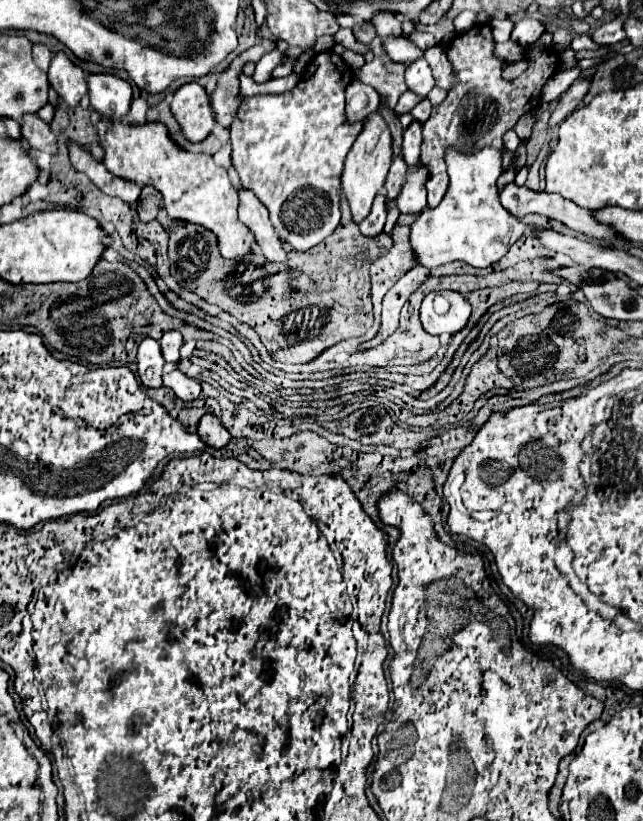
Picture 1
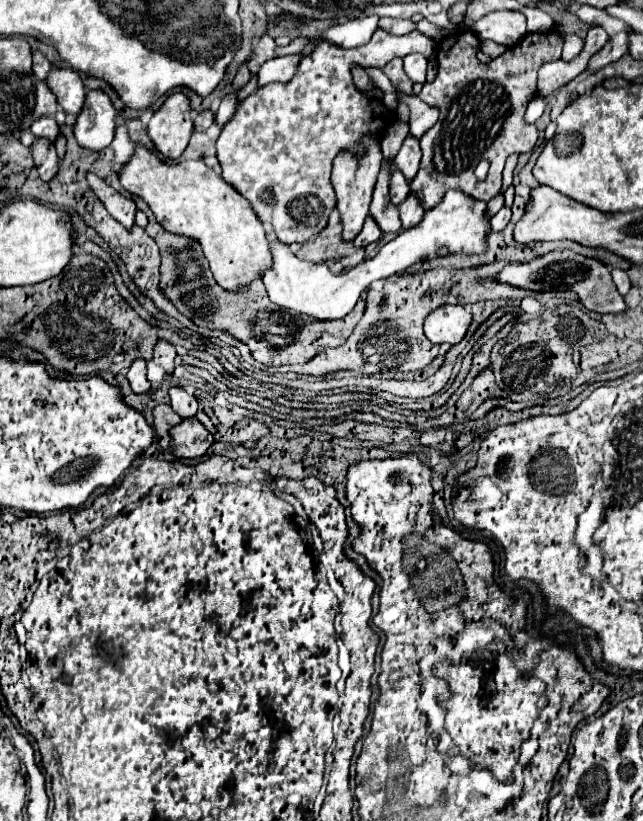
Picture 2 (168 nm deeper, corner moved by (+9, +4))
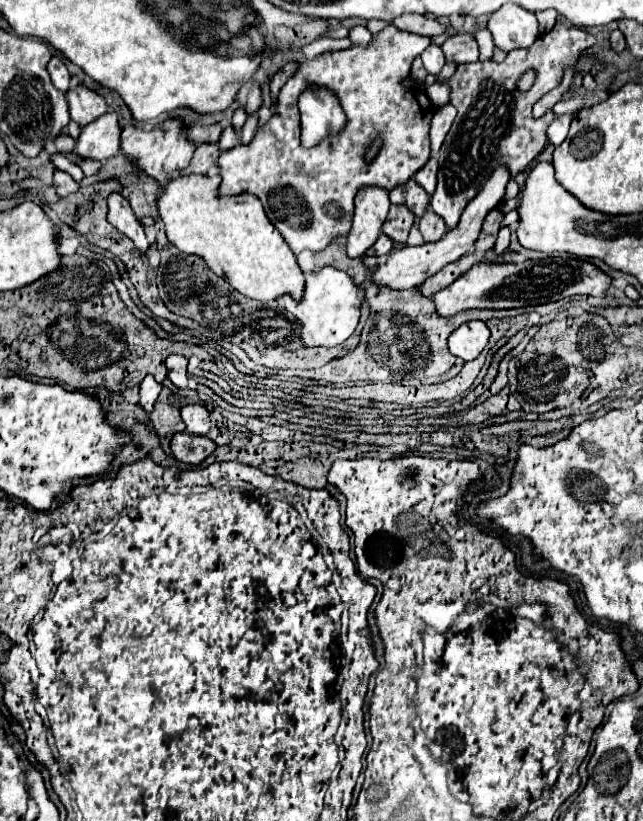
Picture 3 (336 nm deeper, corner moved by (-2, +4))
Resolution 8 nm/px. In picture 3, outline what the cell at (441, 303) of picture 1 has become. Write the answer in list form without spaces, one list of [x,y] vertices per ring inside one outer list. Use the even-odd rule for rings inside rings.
[[[473,320],[467,324],[461,324],[455,332],[449,336],[449,352],[453,356],[467,360],[473,360],[479,356],[479,352],[485,348],[489,340],[489,328],[481,320]]]

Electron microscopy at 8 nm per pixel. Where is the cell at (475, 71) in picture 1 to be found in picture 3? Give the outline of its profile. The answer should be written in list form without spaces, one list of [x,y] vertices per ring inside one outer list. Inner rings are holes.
[[[555,24],[551,32],[541,34],[535,44],[527,50],[513,50],[507,54],[505,62],[475,62],[475,64],[457,64],[457,70],[451,78],[439,80],[437,84],[449,86],[449,102],[457,108],[457,118],[439,150],[439,172],[437,188],[431,196],[431,210],[437,212],[449,228],[455,228],[467,202],[479,194],[479,188],[487,182],[487,176],[499,164],[511,168],[511,184],[507,184],[505,200],[515,198],[519,186],[515,176],[519,170],[529,166],[533,158],[547,144],[547,126],[553,122],[555,114],[547,110],[541,118],[533,118],[531,108],[537,100],[543,98],[551,88],[561,80],[561,74],[567,66],[577,64],[577,58],[595,44],[595,38],[583,28],[569,24]],[[527,72],[535,72],[535,82],[527,92],[517,88],[517,80]]]

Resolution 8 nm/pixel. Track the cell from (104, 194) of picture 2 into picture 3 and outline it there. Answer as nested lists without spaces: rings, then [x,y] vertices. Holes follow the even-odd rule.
[[[111,192],[109,198],[107,198],[107,204],[109,204],[107,220],[109,220],[119,232],[123,232],[125,236],[129,236],[141,252],[145,252],[145,250],[149,248],[149,242],[147,242],[147,238],[145,238],[145,228],[143,228],[143,224],[135,218],[135,212],[133,212],[129,200],[127,200],[121,192]]]

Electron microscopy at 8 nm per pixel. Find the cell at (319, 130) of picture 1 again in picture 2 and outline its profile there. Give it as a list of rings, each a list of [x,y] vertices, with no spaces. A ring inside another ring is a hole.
[[[378,28],[370,42],[344,50],[322,42],[310,56],[302,58],[292,80],[268,84],[250,94],[232,120],[222,128],[216,142],[222,178],[234,186],[254,208],[264,224],[270,224],[282,244],[302,244],[320,234],[336,196],[330,184],[334,158],[348,150],[366,154],[362,138],[374,134],[382,138],[386,128],[396,120],[380,98],[368,100],[352,82],[352,66],[384,68],[392,58],[420,52],[432,58],[438,44],[414,30],[404,36],[388,34]],[[264,192],[270,196],[264,198]]]

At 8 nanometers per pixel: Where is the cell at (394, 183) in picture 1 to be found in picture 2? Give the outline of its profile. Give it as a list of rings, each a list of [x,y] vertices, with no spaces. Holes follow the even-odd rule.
[[[394,170],[392,178],[390,178],[390,200],[392,200],[392,204],[398,206],[400,202],[404,202],[408,198],[408,194],[410,194],[410,184],[406,182],[402,172]]]

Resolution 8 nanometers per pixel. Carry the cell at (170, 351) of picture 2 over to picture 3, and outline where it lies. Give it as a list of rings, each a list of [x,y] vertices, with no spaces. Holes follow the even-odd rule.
[[[169,356],[167,358],[167,370],[169,370],[169,380],[177,386],[177,388],[185,388],[187,386],[187,358],[185,356]]]

